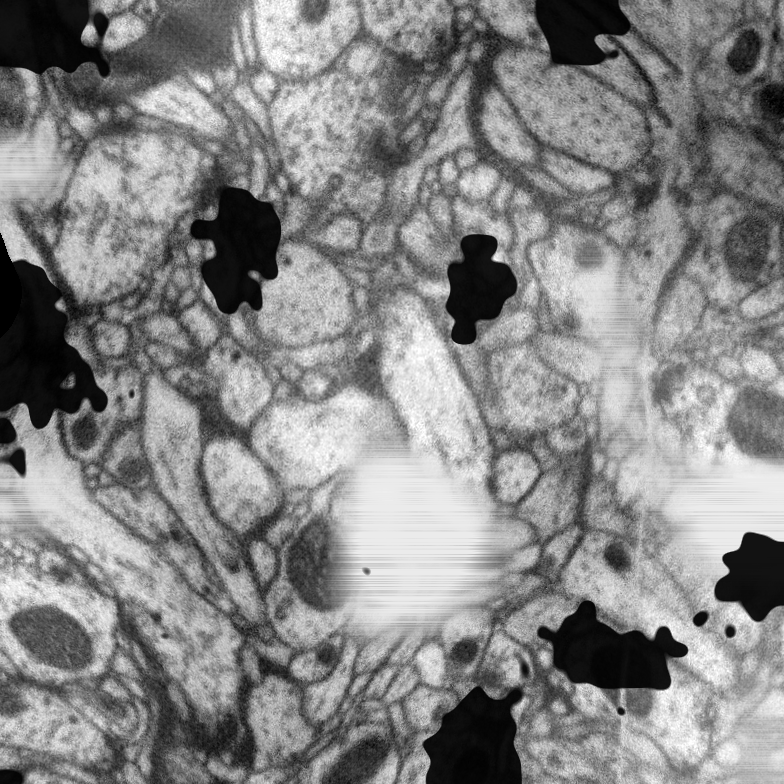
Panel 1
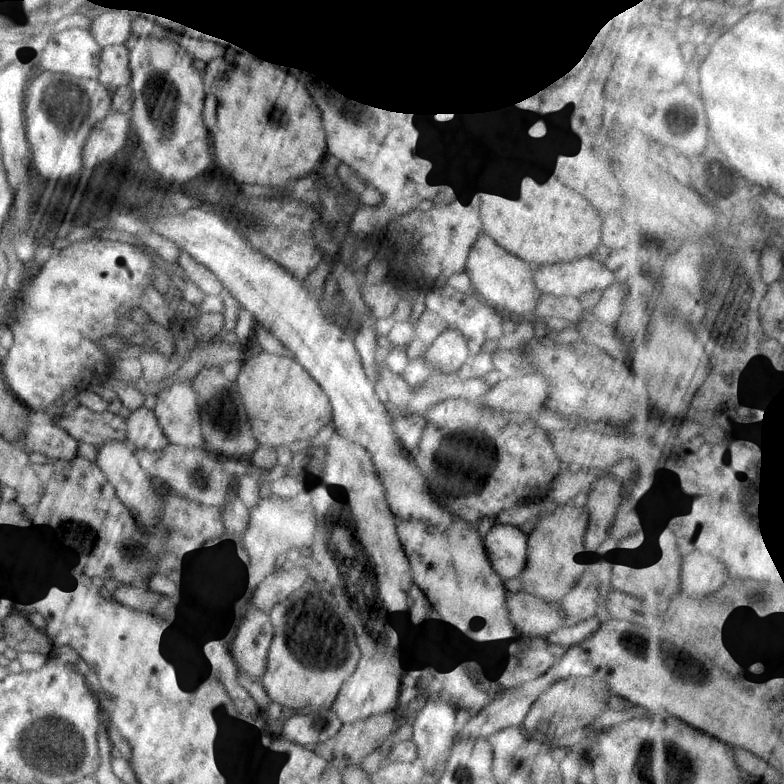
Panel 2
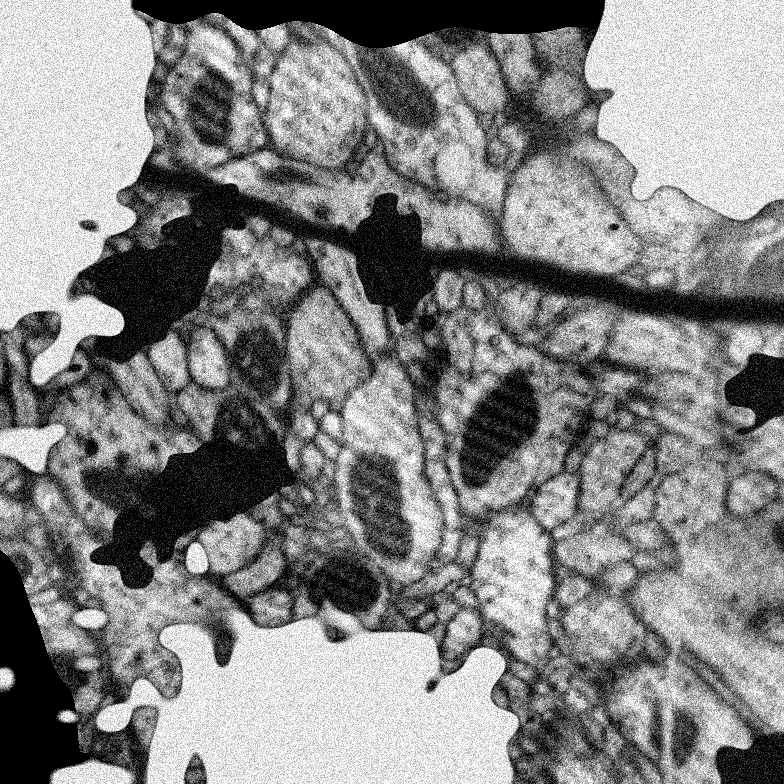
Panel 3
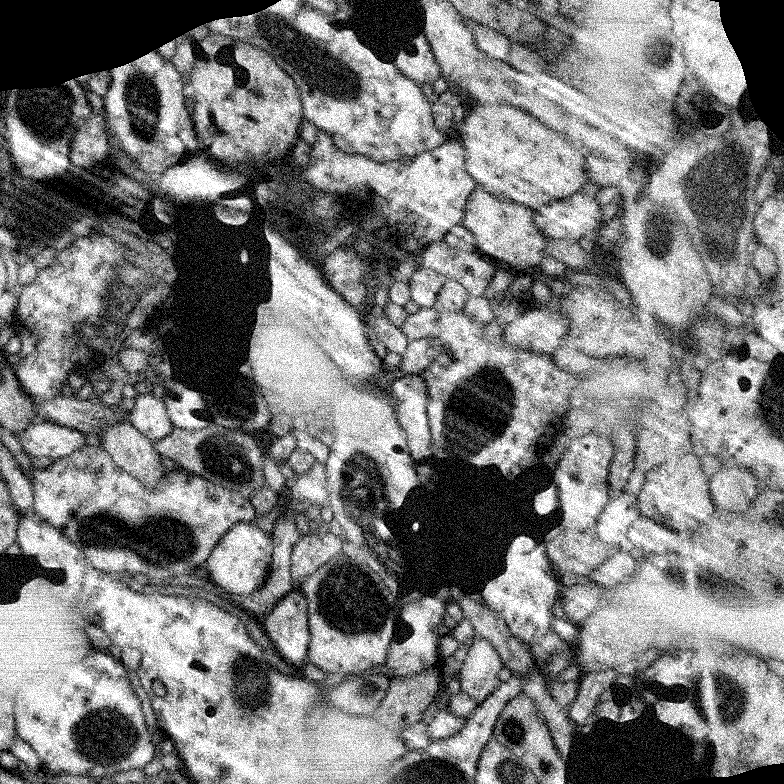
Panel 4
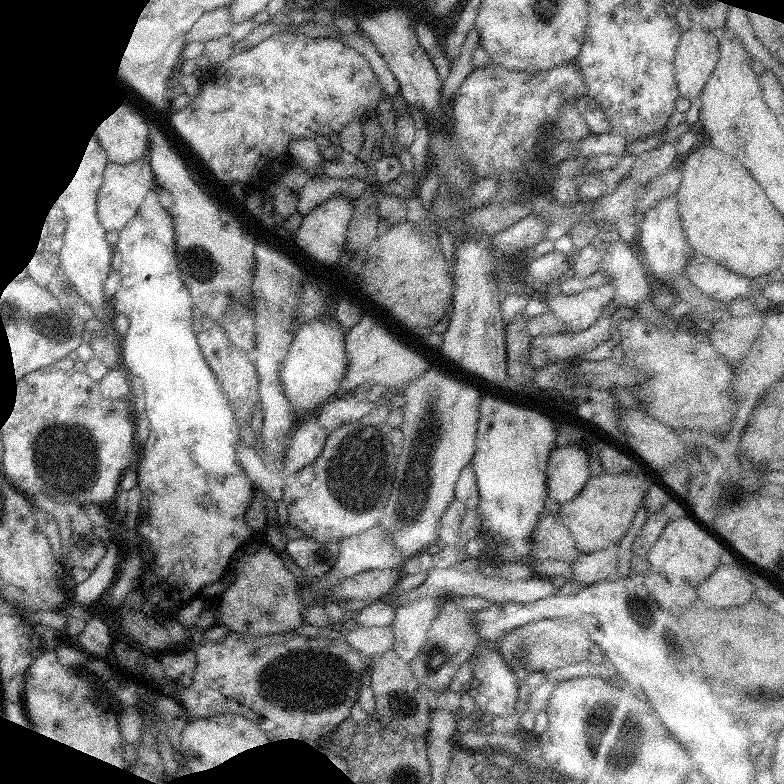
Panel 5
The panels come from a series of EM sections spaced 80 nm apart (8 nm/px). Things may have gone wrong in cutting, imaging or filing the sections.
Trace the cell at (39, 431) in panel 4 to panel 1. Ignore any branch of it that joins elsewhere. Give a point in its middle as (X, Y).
(112, 340)

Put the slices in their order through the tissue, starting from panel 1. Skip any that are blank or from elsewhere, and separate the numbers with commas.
1, 5, 2, 4, 3

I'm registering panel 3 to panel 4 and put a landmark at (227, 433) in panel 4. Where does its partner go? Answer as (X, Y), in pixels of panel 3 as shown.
(248, 403)

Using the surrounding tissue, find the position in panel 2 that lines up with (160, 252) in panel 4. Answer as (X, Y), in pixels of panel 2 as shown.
(163, 267)

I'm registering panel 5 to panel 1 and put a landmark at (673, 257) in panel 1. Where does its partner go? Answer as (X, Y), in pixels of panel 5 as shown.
(783, 381)

